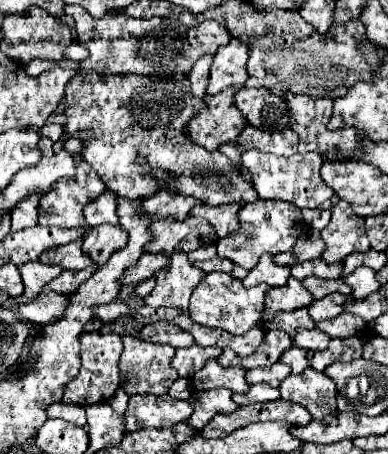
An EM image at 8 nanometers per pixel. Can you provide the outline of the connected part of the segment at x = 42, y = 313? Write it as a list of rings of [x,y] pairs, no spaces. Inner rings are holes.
[[[44,289],[40,297],[36,297],[32,303],[20,305],[18,311],[20,311],[20,317],[26,321],[32,321],[38,325],[50,325],[64,315],[68,301],[70,301],[68,297],[54,293],[50,289]]]

